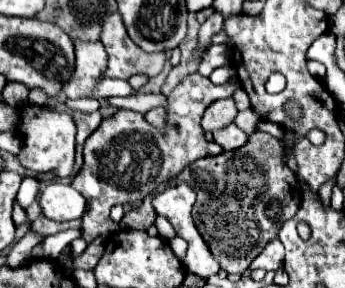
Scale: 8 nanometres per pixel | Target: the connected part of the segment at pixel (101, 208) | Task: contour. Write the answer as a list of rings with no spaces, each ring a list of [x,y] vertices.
[[[192,73],[180,81],[180,85],[166,95],[166,125],[156,129],[144,119],[144,113],[120,109],[112,117],[104,119],[102,125],[84,143],[84,165],[72,179],[72,187],[86,199],[86,211],[82,217],[82,239],[94,241],[98,235],[112,235],[120,229],[110,219],[110,209],[118,203],[136,203],[144,195],[152,193],[160,183],[166,183],[172,175],[180,173],[186,165],[200,157],[220,155],[224,149],[218,143],[206,141],[200,127],[204,109],[222,97],[232,97],[238,89],[238,81],[214,85],[208,77]]]

